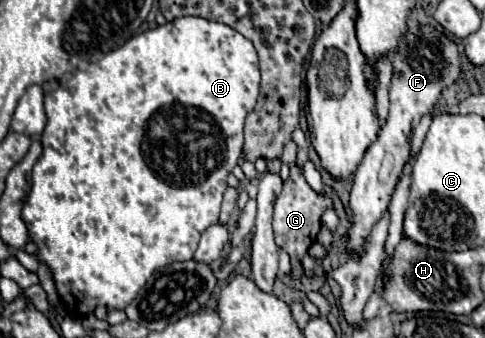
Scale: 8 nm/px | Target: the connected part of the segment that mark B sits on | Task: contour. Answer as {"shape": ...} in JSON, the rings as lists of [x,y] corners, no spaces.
{"shape":[[[178,17],[170,23],[158,25],[140,33],[138,37],[128,39],[122,47],[110,51],[102,61],[90,63],[84,71],[74,71],[66,81],[60,83],[56,91],[44,93],[44,109],[50,117],[40,137],[44,151],[32,169],[32,187],[22,209],[22,219],[28,227],[30,239],[38,245],[38,257],[52,269],[56,289],[70,315],[76,313],[84,317],[96,309],[96,303],[104,303],[108,309],[124,309],[156,269],[162,269],[172,261],[186,261],[194,257],[200,235],[206,227],[218,221],[222,195],[228,187],[226,177],[242,153],[244,119],[254,109],[258,87],[258,57],[254,45],[246,37],[224,23],[208,21],[202,17]]]}

